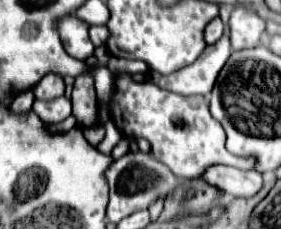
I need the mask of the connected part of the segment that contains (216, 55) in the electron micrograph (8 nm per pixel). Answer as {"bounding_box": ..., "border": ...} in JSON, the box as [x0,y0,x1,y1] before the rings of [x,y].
{"bounding_box":[150,29,232,95],"border":[[[226,29],[224,35],[214,45],[208,45],[204,49],[204,53],[198,57],[196,63],[192,63],[182,71],[176,71],[174,75],[158,75],[156,71],[150,71],[150,81],[162,89],[180,95],[208,95],[216,84],[218,73],[228,61],[230,53],[232,49]]]}

